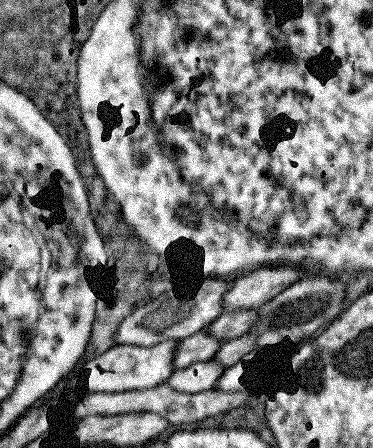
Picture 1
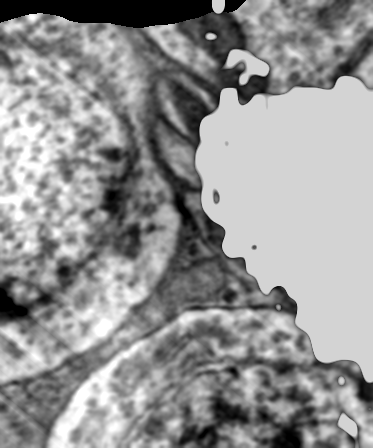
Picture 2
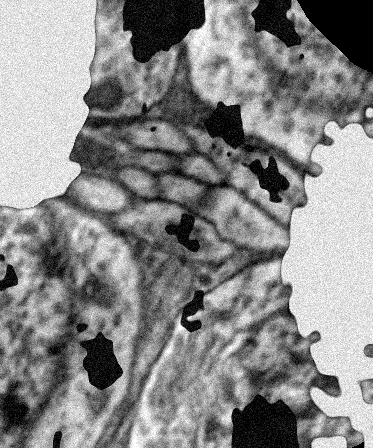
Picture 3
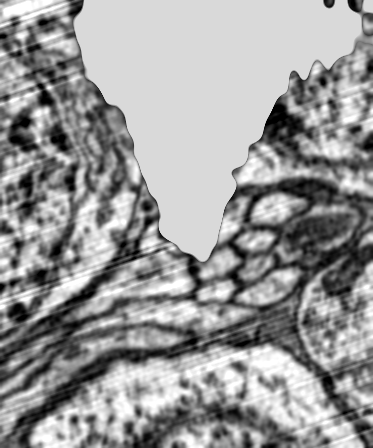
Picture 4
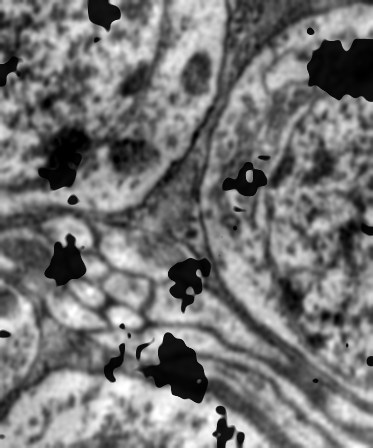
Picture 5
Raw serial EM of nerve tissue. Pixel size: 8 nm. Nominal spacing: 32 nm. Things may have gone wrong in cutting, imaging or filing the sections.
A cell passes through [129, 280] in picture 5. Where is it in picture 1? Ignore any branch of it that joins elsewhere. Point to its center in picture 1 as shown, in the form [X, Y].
[205, 347]

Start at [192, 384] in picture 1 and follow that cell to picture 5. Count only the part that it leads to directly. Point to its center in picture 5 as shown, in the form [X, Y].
[122, 317]

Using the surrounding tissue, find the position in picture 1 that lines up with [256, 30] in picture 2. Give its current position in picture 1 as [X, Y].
[360, 393]

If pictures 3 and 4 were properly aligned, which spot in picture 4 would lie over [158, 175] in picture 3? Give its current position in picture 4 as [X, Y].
[250, 256]

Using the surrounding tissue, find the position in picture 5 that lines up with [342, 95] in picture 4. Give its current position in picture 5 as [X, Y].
[1, 115]

